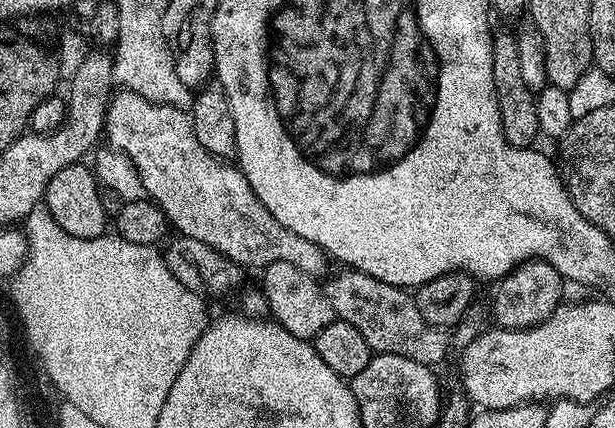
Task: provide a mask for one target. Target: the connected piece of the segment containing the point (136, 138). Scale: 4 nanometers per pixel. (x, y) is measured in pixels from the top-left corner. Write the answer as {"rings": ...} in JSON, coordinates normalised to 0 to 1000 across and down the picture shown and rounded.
{"rings":[[[195,208],[182,217],[174,245],[171,322],[172,329],[176,322],[174,332],[182,350],[193,353],[215,379],[228,416],[231,451],[263,486],[273,521],[283,535],[286,528],[291,535],[286,540],[296,554],[327,561],[327,570],[340,570],[340,579],[359,589],[397,626],[426,626],[446,612],[462,612],[476,617],[476,626],[489,626],[489,636],[507,645],[533,638],[535,603],[525,582],[496,561],[496,551],[470,542],[470,533],[463,533],[450,512],[437,505],[424,467],[418,467],[418,458],[405,439],[405,425],[389,400],[387,386],[359,371],[351,360],[341,360],[333,336],[320,327],[304,257],[291,257],[286,248],[262,248],[255,238],[244,238],[223,215]]]}

